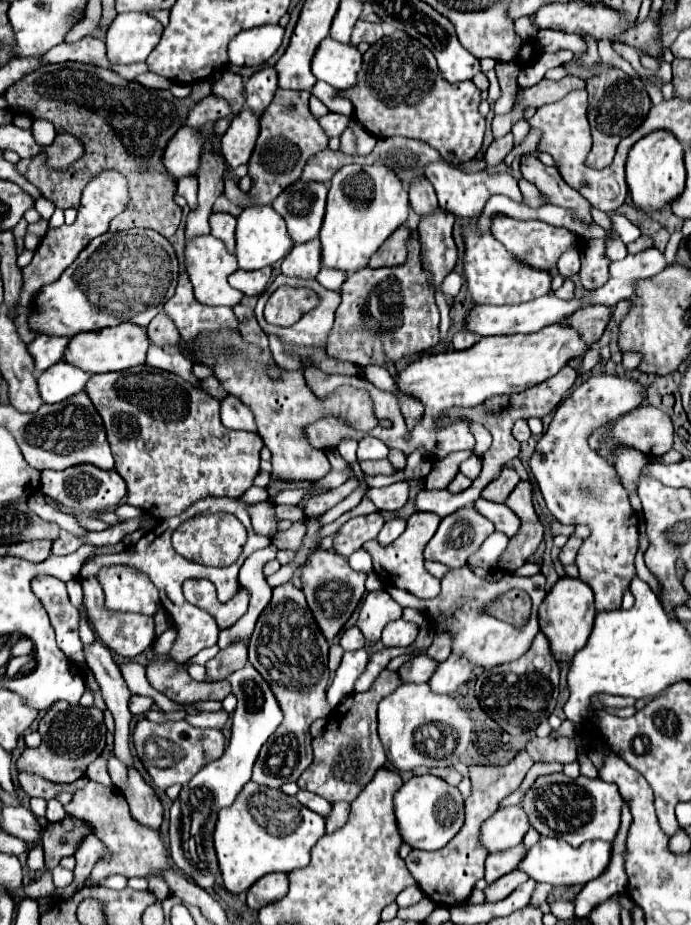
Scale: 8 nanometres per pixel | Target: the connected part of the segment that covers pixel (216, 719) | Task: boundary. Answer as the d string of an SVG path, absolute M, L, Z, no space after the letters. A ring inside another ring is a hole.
M199 713L185 717L195 727L221 727L221 715L217 713Z

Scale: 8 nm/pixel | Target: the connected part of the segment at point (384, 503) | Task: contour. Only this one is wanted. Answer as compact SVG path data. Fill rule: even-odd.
M407 481L393 483L381 488L368 488L366 492L368 497L378 511L397 511L407 503L409 497L409 485Z

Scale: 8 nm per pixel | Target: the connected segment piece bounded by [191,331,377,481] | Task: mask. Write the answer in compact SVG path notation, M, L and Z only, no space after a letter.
M221 331L221 333L211 333L211 335L203 335L199 339L201 343L195 345L199 351L201 351L201 357L193 357L193 361L197 363L205 363L209 367L213 367L215 371L215 377L221 381L221 385L225 387L225 391L229 395L235 395L237 399L241 399L245 405L249 405L255 413L255 421L257 421L257 433L263 437L265 445L269 447L271 451L271 463L273 463L273 475L277 479L283 479L283 481L317 481L321 477L325 477L329 471L331 471L331 465L325 457L325 453L321 449L313 449L313 445L309 443L307 439L307 433L305 433L305 425L309 423L315 423L317 419L321 419L323 415L335 415L335 417L341 417L345 421L349 421L355 429L361 429L361 431L371 431L375 425L377 425L377 419L373 415L373 403L367 395L367 391L363 389L355 389L355 387L339 387L335 391L335 395L327 397L325 401L319 401L313 393L311 393L311 387L307 385L305 377L303 377L303 371L283 371L281 375L281 381L273 381L271 377L267 377L265 373L265 365L271 365L273 363L273 357L269 351L261 351L249 343L245 343L241 339L239 333L231 333L231 331Z

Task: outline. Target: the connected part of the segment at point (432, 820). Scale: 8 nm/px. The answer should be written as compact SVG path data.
M435 775L411 777L395 793L393 801L395 801L395 817L397 817L399 833L403 841L413 849L437 851L445 847L459 833L465 821L465 803L461 791L453 785L447 785L447 781Z

